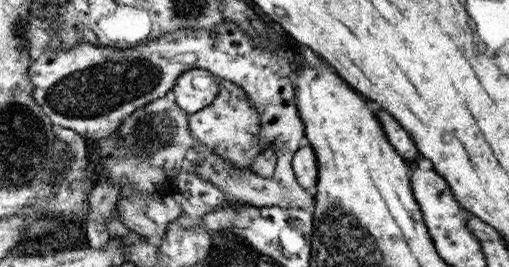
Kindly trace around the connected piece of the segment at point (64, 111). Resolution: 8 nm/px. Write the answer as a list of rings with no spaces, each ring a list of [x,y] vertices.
[[[222,22],[213,29],[180,29],[130,48],[96,46],[80,41],[72,50],[42,51],[29,67],[29,79],[34,85],[33,98],[37,99],[38,106],[52,119],[56,129],[63,127],[74,130],[89,142],[108,138],[119,128],[124,117],[137,108],[164,97],[172,90],[180,74],[186,70],[204,69],[218,80],[233,82],[247,94],[249,102],[259,114],[259,146],[263,146],[264,150],[274,151],[276,166],[272,178],[280,187],[284,187],[289,209],[298,208],[311,214],[310,206],[314,206],[314,199],[309,191],[313,190],[318,182],[317,156],[313,148],[304,142],[304,123],[295,101],[294,77],[290,76],[294,74],[290,66],[290,58],[294,58],[294,54],[284,50],[284,46],[276,44],[286,44],[286,36],[268,28],[265,38],[255,44],[249,34],[237,27],[236,22]]]

